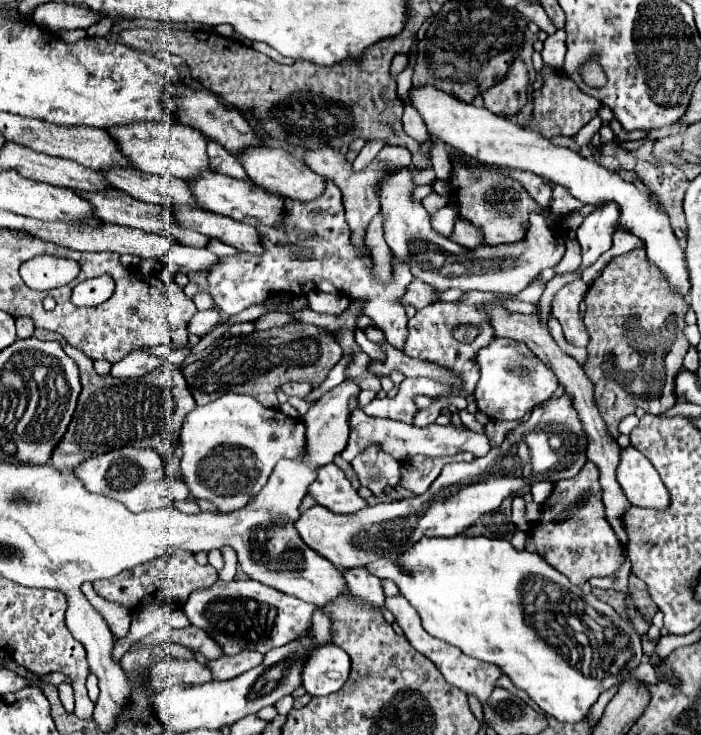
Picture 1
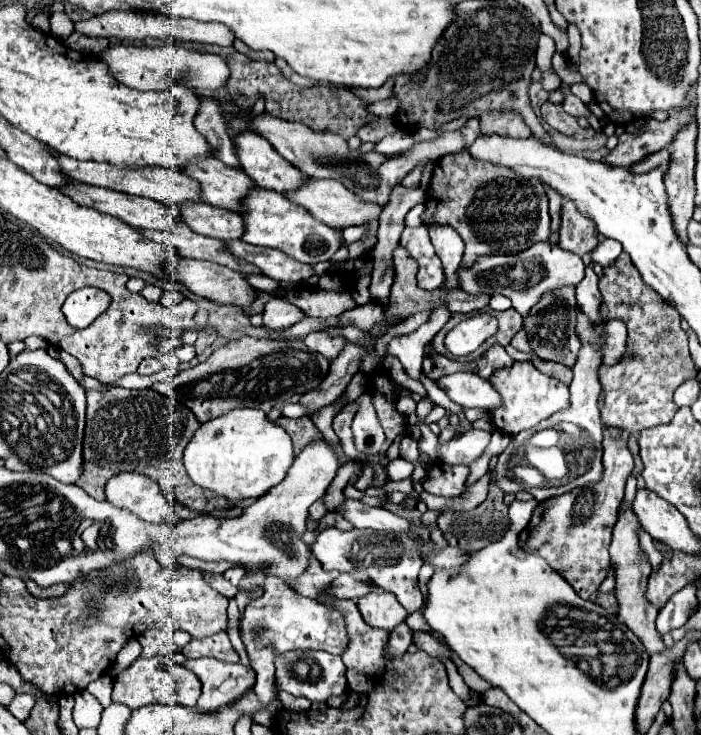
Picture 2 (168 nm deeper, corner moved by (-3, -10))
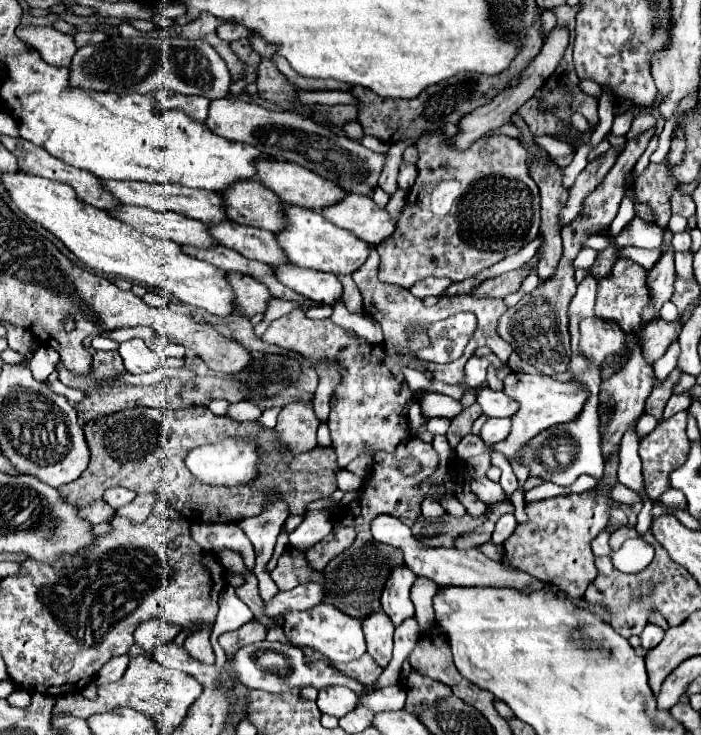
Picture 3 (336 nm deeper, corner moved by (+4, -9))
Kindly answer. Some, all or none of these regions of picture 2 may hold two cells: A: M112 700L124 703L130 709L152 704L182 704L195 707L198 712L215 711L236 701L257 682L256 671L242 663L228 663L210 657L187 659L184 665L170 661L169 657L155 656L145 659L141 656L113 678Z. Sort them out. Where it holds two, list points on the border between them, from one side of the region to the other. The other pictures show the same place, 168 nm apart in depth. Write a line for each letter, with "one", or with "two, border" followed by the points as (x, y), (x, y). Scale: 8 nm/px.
A: two, border (184, 665), (197, 677), (201, 685), (200, 694), (195, 706)

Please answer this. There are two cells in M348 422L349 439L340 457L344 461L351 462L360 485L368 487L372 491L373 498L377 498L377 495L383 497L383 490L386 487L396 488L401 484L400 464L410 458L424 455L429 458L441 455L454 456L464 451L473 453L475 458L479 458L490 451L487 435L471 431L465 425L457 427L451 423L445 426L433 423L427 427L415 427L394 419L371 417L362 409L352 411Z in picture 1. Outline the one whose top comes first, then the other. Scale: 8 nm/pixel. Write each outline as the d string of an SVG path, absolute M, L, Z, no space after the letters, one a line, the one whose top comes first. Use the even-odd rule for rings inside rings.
M362 409L352 411L348 422L350 426L348 443L345 450L340 453L340 457L348 462L354 461L355 456L364 452L364 449L371 444L378 444L380 448L390 453L394 460L400 461L400 464L415 456L427 455L426 457L435 458L441 457L441 455L454 456L467 451L473 453L475 458L479 458L484 457L490 451L487 435L471 431L465 425L457 427L451 423L445 426L433 423L427 427L415 427L410 423L402 423L394 419L371 417Z
M371 444L364 452L358 453L351 462L360 485L372 491L373 498L383 497L386 487L396 488L401 484L400 461L394 460L390 453Z

